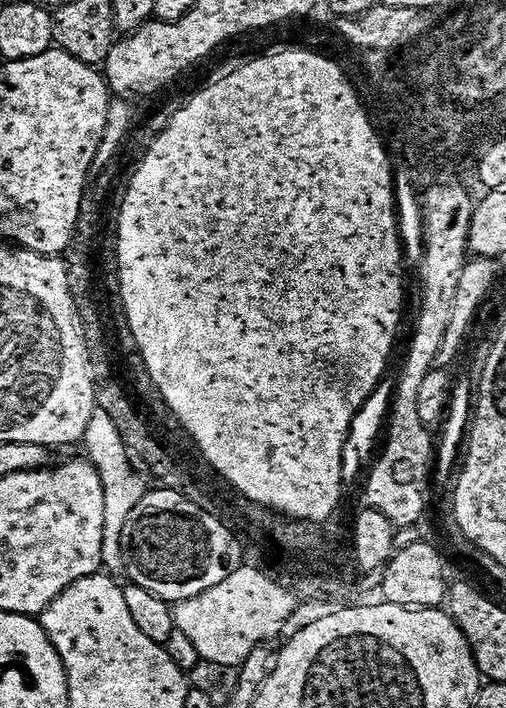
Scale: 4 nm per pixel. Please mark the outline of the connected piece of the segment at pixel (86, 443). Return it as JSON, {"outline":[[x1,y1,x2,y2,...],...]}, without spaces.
{"outline":[[93,408,90,422,86,422,82,447,84,447,83,455,98,470,102,482,104,505,102,506,102,558,100,562,109,573,120,574,124,572,124,559,120,549,122,526,126,526,126,514,130,514,130,510,134,510,134,505,138,503,138,498,142,498,146,483,144,484,143,478,136,473,136,468,132,465,133,457,122,442,122,434,118,434,114,426,114,418,110,418,106,410]]}

